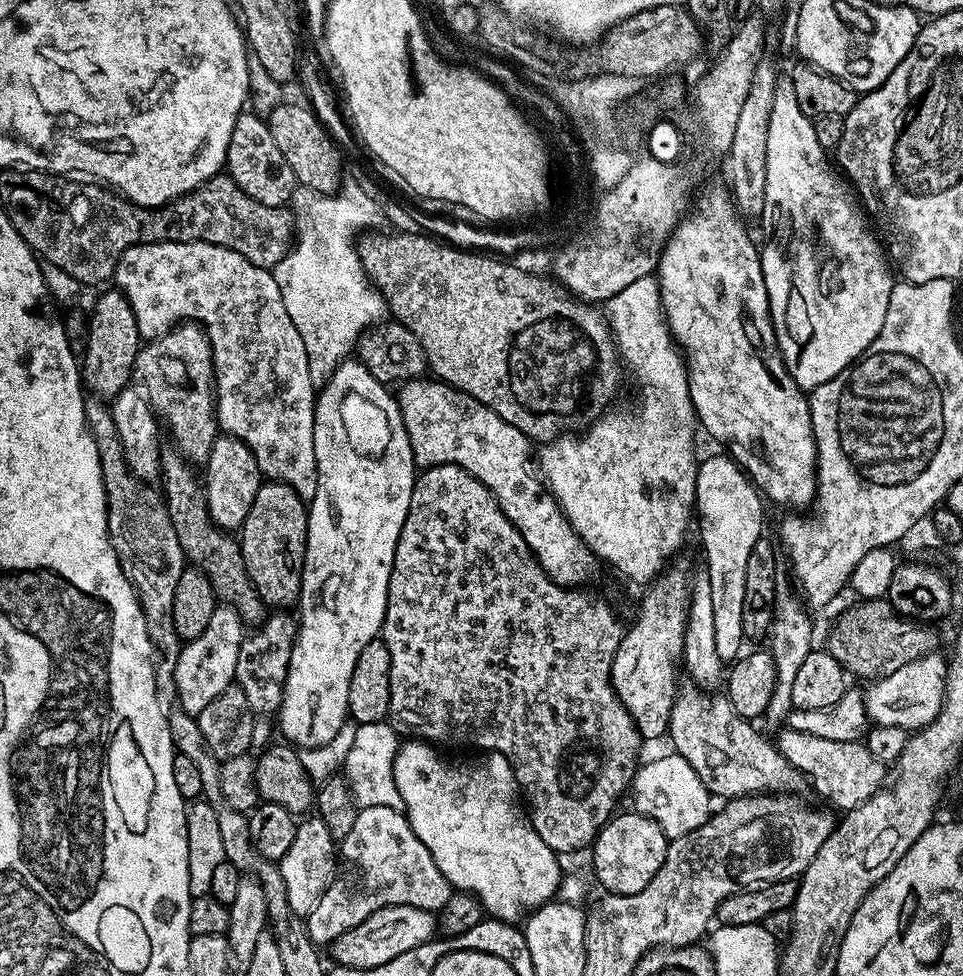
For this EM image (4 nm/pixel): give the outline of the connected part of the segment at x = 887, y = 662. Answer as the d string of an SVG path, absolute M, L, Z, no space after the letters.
M887 599L860 600L848 608L836 620L828 632L826 651L844 668L845 673L867 678L889 676L894 670L914 662L921 656L929 656L941 646L940 636L933 625L917 622L907 616L899 616Z

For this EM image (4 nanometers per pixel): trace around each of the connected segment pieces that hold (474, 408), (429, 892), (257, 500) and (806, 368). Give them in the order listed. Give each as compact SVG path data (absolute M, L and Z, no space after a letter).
M421 378L419 380L405 380L398 388L398 403L400 412L404 415L404 425L410 438L412 451L416 453L417 469L433 468L439 464L453 464L466 470L478 482L485 484L500 508L510 518L510 522L522 534L526 546L536 556L537 562L544 567L544 572L556 584L565 586L580 586L596 572L598 557L596 557L588 543L572 528L572 521L564 515L556 497L547 487L542 486L541 477L534 467L534 444L522 430L510 426L494 410L478 403L466 392L445 384L439 378Z
M390 806L360 808L354 818L354 830L350 830L350 834L339 841L336 879L326 890L326 894L322 894L322 902L318 902L318 906L314 906L314 910L306 918L308 933L316 945L331 946L342 934L354 930L358 922L366 922L366 918L374 914L374 910L382 910L391 904L409 904L436 914L442 906L446 906L453 891L450 881L442 874L442 870L438 870L430 850L426 850L418 834L414 834L403 811Z
M261 483L258 494L254 494L254 506L250 506L250 514L246 514L246 522L238 529L238 539L242 558L246 562L246 570L250 574L250 582L256 587L258 594L264 599L264 603L269 609L288 610L299 601L307 537L308 509L306 501L288 484Z
M777 75L774 110L770 110L770 130L766 130L766 206L762 217L765 240L760 248L760 261L784 365L796 385L805 390L830 382L878 338L894 283L886 249L857 193L850 190L845 177L830 163L829 153L818 144L813 121L798 106L791 75Z

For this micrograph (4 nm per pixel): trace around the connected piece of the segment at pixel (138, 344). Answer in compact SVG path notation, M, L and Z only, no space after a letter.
M118 290L111 291L102 293L92 308L92 317L88 320L88 341L84 344L84 356L82 352L83 387L91 395L99 396L105 402L110 402L123 388L129 387L133 379L132 367L142 347L142 337L138 330L138 322L134 322L134 310L130 310L130 302Z

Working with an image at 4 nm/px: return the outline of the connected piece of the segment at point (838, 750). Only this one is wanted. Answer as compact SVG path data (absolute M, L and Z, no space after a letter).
M785 727L783 731L784 733L780 737L775 737L774 743L776 747L780 749L780 752L786 758L786 762L790 762L790 766L794 766L808 780L809 778L812 779L813 790L822 799L829 800L829 802L824 802L831 805L833 809L847 810L849 808L857 808L859 804L869 800L879 788L884 787L886 783L886 765L878 762L878 758L874 758L874 754L870 754L867 743L858 740L834 742L829 739L818 738L817 735L800 733L790 727Z

